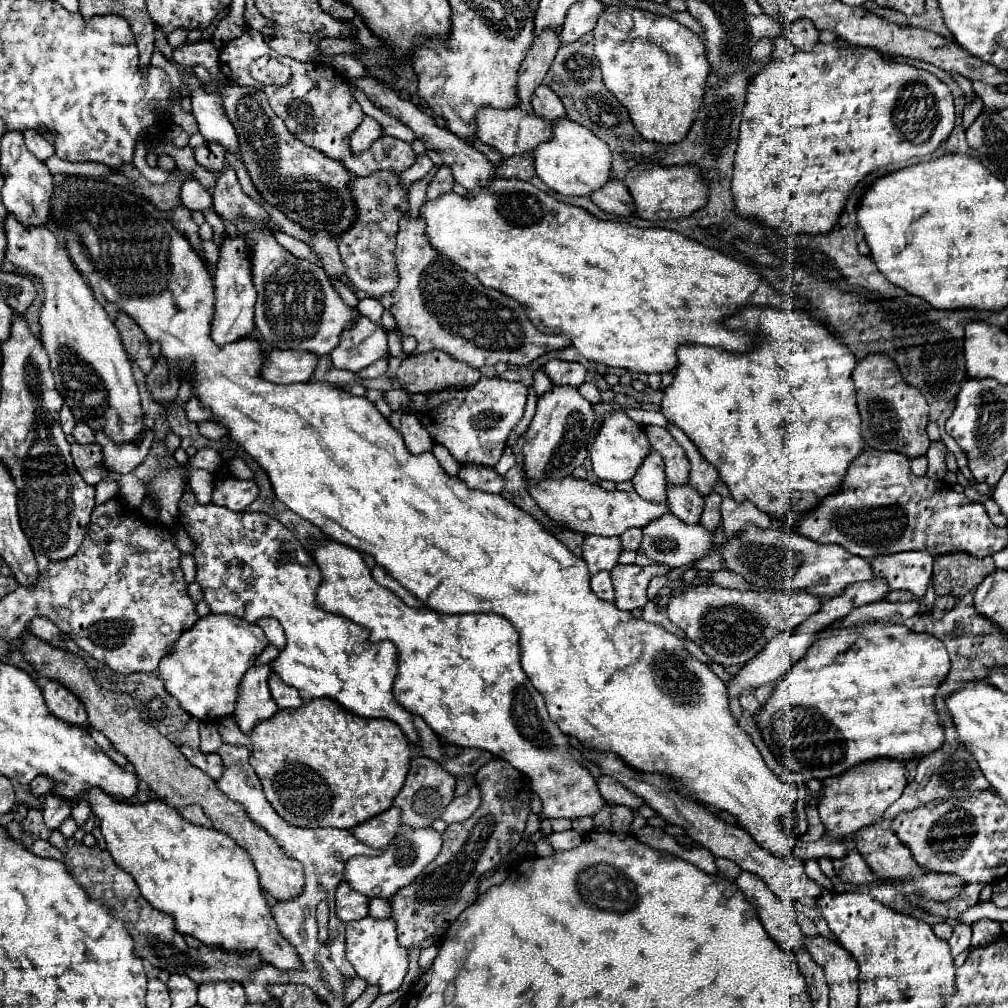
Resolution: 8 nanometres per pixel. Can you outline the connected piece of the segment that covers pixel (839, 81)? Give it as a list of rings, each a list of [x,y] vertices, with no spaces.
[[[832,41],[824,43],[820,47],[812,47],[810,53],[804,53],[802,49],[794,49],[794,53],[788,59],[770,59],[766,67],[750,79],[748,91],[746,91],[746,105],[742,111],[742,121],[740,121],[740,137],[738,137],[738,149],[734,157],[734,177],[732,177],[732,195],[736,201],[736,211],[742,217],[756,217],[758,221],[764,221],[768,227],[780,229],[786,235],[796,235],[796,233],[826,233],[830,231],[836,221],[840,211],[844,209],[844,203],[854,189],[858,181],[862,181],[868,173],[876,171],[882,165],[894,163],[894,161],[906,161],[912,157],[926,157],[938,149],[938,145],[952,133],[954,129],[954,103],[952,103],[952,93],[948,85],[944,85],[936,75],[928,71],[920,71],[908,63],[896,63],[888,61],[880,55],[876,49],[868,47],[854,47],[848,45],[846,41]]]

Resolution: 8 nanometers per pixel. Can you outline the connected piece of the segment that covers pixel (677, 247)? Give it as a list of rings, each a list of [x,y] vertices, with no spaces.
[[[496,177],[496,181],[488,181],[486,187],[480,189],[470,189],[468,195],[456,195],[456,193],[446,193],[440,195],[432,201],[426,201],[420,207],[420,217],[426,223],[426,239],[428,243],[440,253],[444,255],[448,261],[460,265],[464,271],[472,273],[484,287],[490,289],[498,289],[500,293],[512,297],[514,301],[518,301],[522,305],[522,309],[526,311],[526,315],[530,317],[532,325],[546,333],[546,335],[566,335],[572,345],[590,361],[598,361],[602,365],[610,365],[610,367],[624,367],[628,371],[636,371],[636,373],[664,373],[664,371],[672,371],[676,367],[676,347],[680,343],[700,343],[700,345],[710,345],[710,347],[724,347],[726,351],[748,351],[752,347],[752,339],[744,333],[744,331],[728,331],[722,321],[732,315],[736,309],[744,307],[744,305],[772,305],[772,307],[780,307],[780,309],[800,309],[804,307],[800,303],[798,297],[784,297],[780,293],[776,293],[772,287],[766,285],[766,281],[760,279],[760,275],[754,273],[754,269],[742,265],[740,261],[726,257],[724,253],[704,247],[698,241],[692,241],[676,231],[668,231],[668,229],[660,229],[660,227],[650,227],[650,229],[640,229],[634,227],[630,223],[620,223],[620,221],[604,221],[598,219],[596,215],[588,213],[582,207],[570,205],[570,203],[562,203],[556,201],[552,195],[540,191],[538,187],[518,179],[518,177]]]

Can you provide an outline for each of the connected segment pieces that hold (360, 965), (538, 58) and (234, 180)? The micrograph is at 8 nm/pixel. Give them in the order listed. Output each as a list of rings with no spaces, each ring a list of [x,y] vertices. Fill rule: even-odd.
[[[364,917],[360,921],[350,921],[346,925],[346,957],[356,969],[356,975],[362,977],[368,985],[380,987],[382,995],[398,991],[408,971],[408,957],[398,945],[396,925],[392,919]]]
[[[542,33],[538,39],[534,39],[526,59],[522,61],[518,81],[516,81],[516,91],[518,91],[518,105],[528,107],[530,97],[534,89],[542,83],[548,67],[554,61],[554,55],[560,47],[560,41],[554,33]]]
[[[226,167],[220,175],[218,175],[218,181],[216,181],[216,187],[212,189],[212,201],[214,201],[214,209],[218,215],[222,215],[224,219],[228,221],[236,221],[238,215],[244,215],[248,219],[254,219],[254,221],[264,221],[268,223],[270,227],[274,227],[270,221],[268,221],[268,215],[266,211],[254,203],[250,197],[244,195],[244,191],[240,189],[240,183],[238,183],[238,177],[236,177],[236,171],[232,167]]]

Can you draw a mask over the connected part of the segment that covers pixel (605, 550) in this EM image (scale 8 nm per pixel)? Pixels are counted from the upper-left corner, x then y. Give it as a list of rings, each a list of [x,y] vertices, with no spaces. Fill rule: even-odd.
[[[586,535],[584,537],[584,561],[588,565],[590,575],[598,571],[608,571],[618,565],[618,557],[622,553],[620,537],[602,537],[602,535]]]

